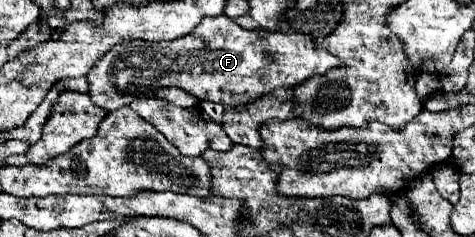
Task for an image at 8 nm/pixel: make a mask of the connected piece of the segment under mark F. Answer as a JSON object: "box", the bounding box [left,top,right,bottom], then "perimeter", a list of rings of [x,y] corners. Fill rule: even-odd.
{"box":[88,16,344,112],"perimeter":[[[226,16],[204,18],[192,34],[172,42],[124,42],[114,46],[114,50],[100,58],[94,70],[90,70],[88,94],[94,98],[94,104],[112,112],[144,96],[154,96],[158,88],[178,86],[200,100],[220,102],[232,108],[254,102],[262,92],[296,86],[312,76],[324,76],[328,70],[344,66],[318,44],[318,40],[306,34],[260,34],[238,28],[238,24]]]}

